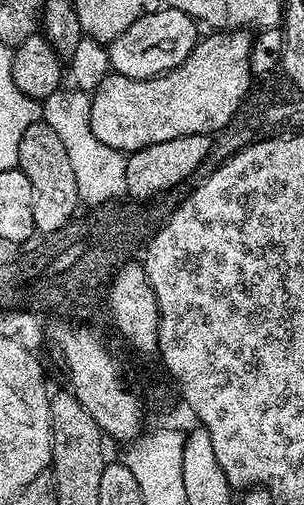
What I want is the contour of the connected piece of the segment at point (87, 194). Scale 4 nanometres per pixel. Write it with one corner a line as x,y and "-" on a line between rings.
62,89
44,99
43,107
43,122
59,133
59,141
63,141
67,149
67,158
71,160
71,169
75,172
78,200
82,204
90,203
93,209
120,200
127,192
127,158
122,152
111,149
111,145
103,145
103,141
91,133
90,92

